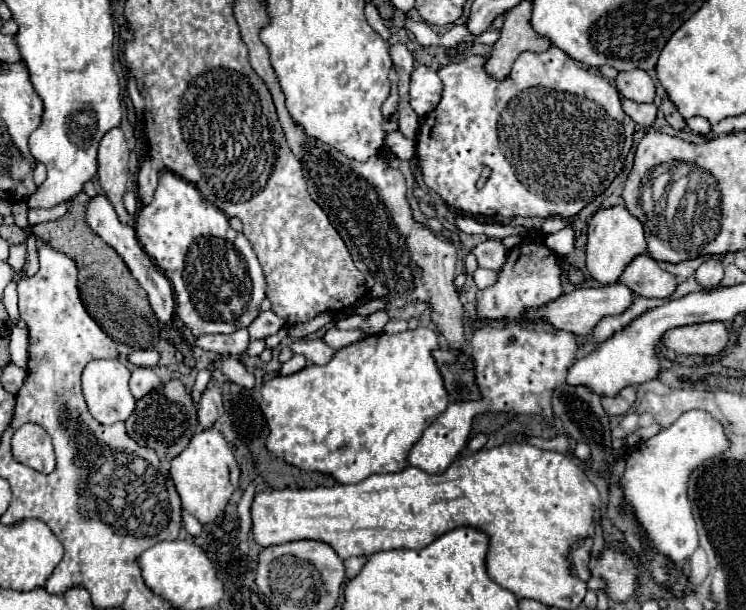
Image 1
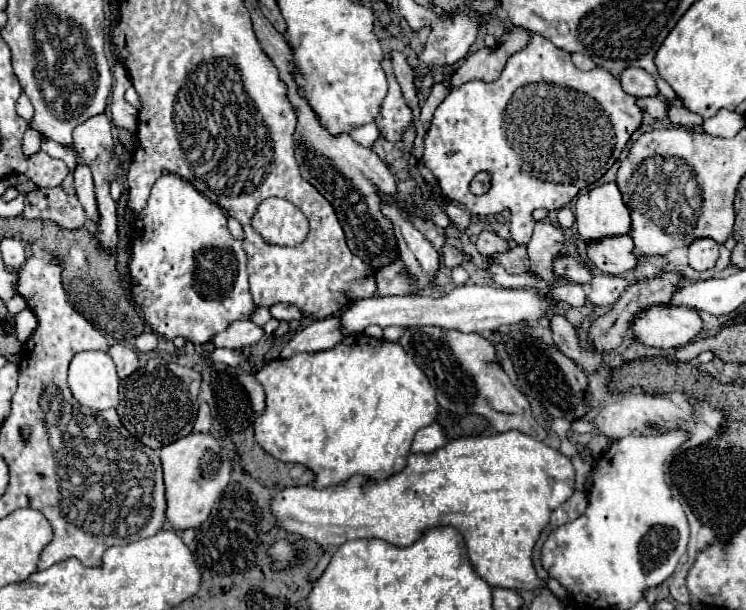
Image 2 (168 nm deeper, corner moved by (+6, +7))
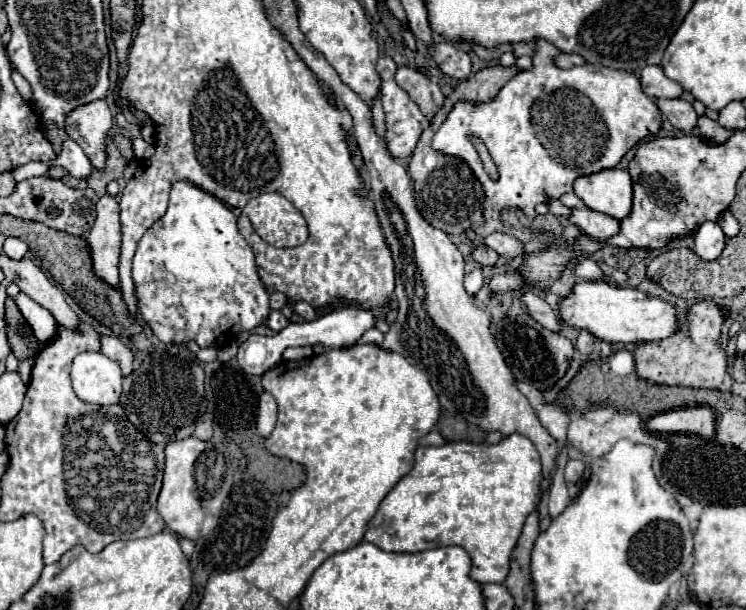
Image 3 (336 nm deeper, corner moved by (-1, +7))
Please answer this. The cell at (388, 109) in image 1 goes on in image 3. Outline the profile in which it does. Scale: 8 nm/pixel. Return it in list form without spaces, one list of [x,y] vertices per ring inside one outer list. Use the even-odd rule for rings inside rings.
[[[380,56],[376,62],[376,70],[382,78],[382,86],[380,86],[380,100],[382,100],[382,108],[386,114],[386,144],[388,150],[394,158],[408,158],[412,154],[412,150],[416,148],[416,142],[420,138],[420,134],[424,132],[424,128],[428,128],[428,120],[426,116],[420,112],[418,104],[410,100],[410,96],[396,84],[394,74],[396,74],[396,64],[392,58],[388,56]]]

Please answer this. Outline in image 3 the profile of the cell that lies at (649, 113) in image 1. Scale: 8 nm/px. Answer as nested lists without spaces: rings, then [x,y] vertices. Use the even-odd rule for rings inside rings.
[[[656,100],[660,112],[672,122],[674,128],[678,130],[684,130],[684,132],[692,132],[694,126],[696,126],[696,120],[698,120],[698,114],[694,110],[694,106],[686,100]]]

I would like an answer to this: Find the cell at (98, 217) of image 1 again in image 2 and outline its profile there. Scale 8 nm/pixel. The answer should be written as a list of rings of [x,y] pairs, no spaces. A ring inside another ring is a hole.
[[[77,166],[77,170],[73,172],[75,176],[75,190],[77,190],[77,198],[81,200],[87,218],[93,226],[97,226],[99,222],[99,210],[97,210],[97,198],[93,196],[95,186],[93,186],[93,178],[91,178],[91,170],[87,166]]]

